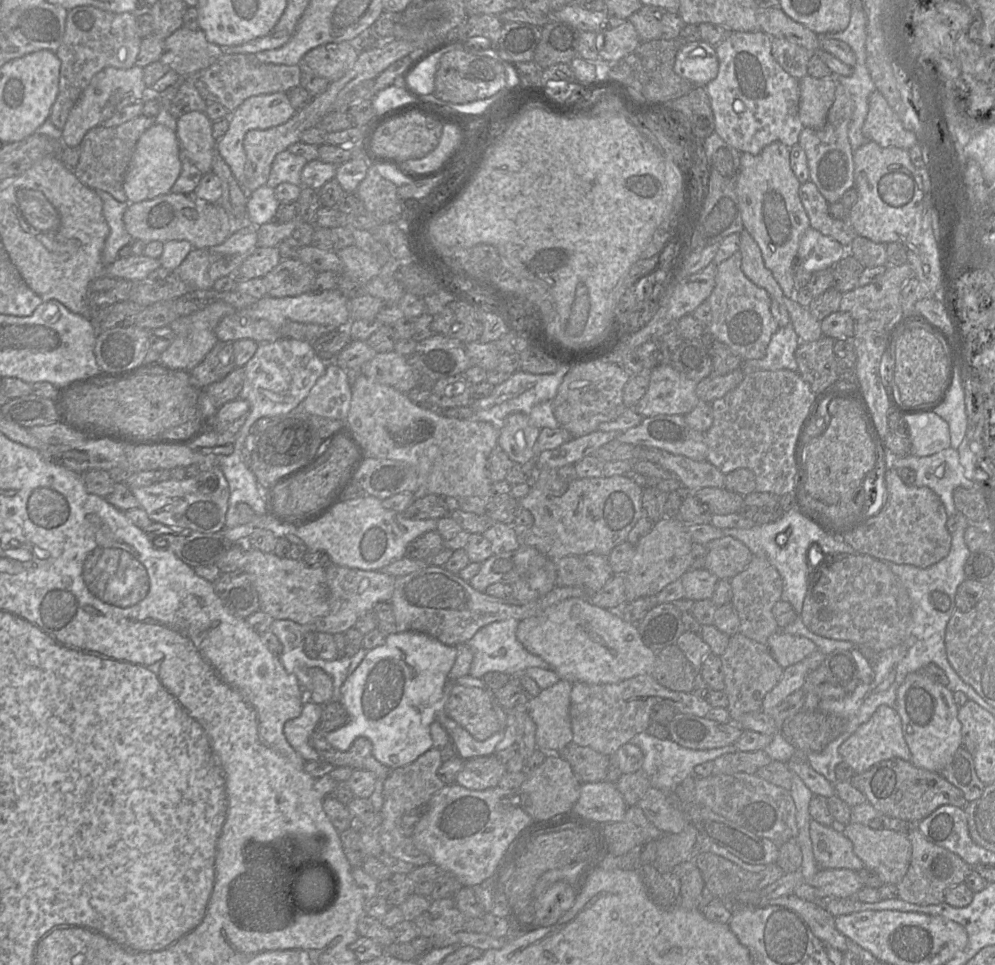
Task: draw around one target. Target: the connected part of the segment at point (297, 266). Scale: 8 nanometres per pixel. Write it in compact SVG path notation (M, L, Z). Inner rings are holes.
M297 259L281 260L263 277L266 294L270 297L297 296L312 289L317 272Z

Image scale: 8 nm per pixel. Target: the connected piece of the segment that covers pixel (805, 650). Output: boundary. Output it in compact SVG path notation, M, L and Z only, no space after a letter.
M778 630L767 640L767 646L776 662L783 668L802 662L817 650L810 639Z

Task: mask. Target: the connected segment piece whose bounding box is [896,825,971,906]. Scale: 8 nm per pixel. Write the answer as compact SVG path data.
M915 825L907 833L911 843L911 860L906 874L896 884L897 898L916 905L936 905L944 902L946 892L971 872L971 866L950 850L930 842Z

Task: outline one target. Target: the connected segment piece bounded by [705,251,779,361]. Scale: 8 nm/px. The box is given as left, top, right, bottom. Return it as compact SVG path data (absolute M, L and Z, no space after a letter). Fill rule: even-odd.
M735 252L717 266L715 287L708 298L712 320L706 326L715 339L726 344L742 361L760 359L766 354L772 336L779 326L771 313L769 293L754 284L742 271L742 255Z

